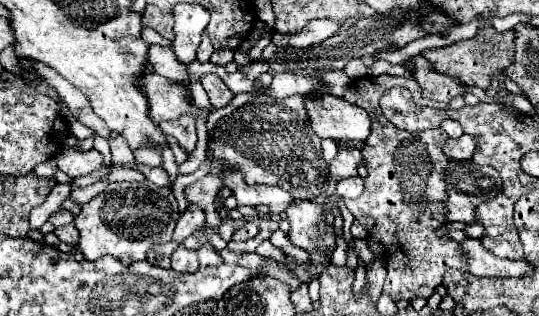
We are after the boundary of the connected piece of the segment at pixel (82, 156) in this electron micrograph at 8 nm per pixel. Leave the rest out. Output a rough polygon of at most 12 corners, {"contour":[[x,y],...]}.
{"contour":[[62,147],[54,159],[68,177],[82,177],[102,167],[96,149]]}

